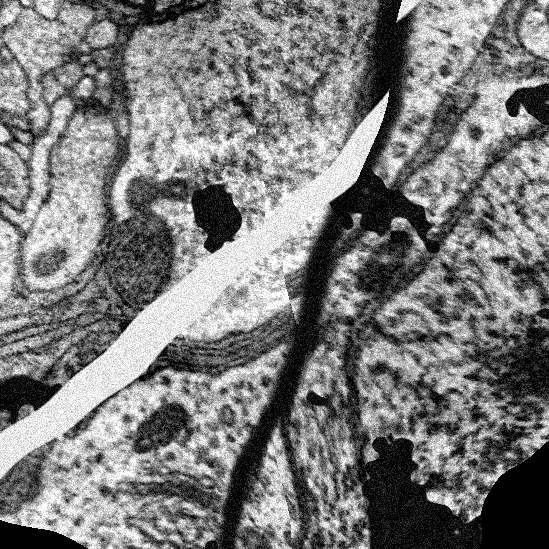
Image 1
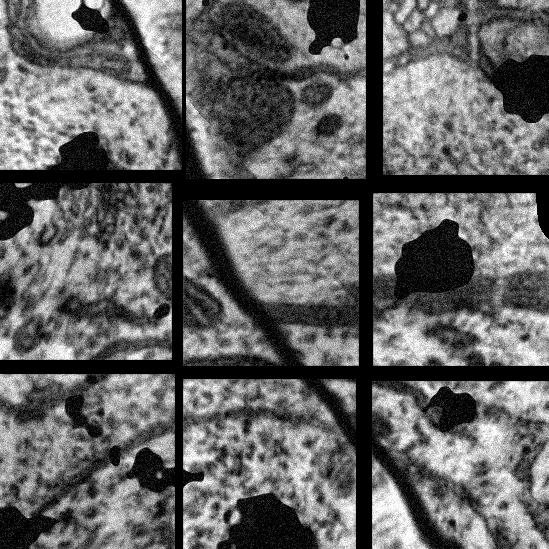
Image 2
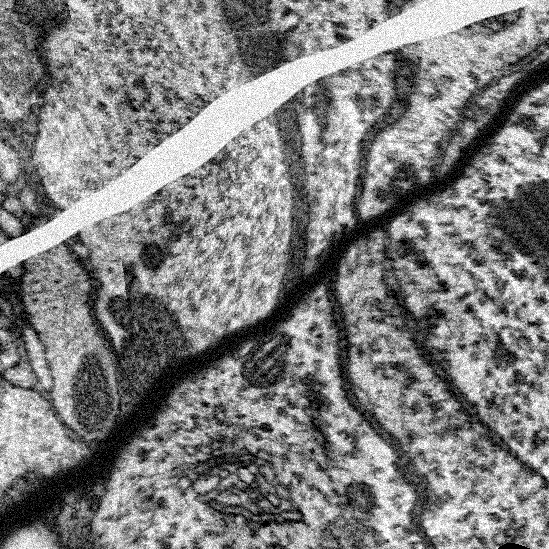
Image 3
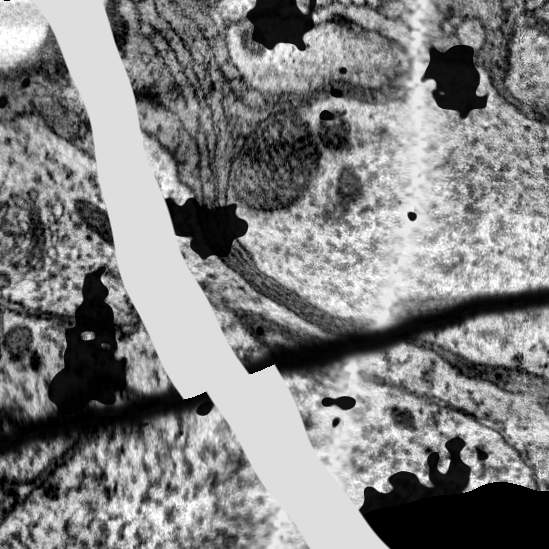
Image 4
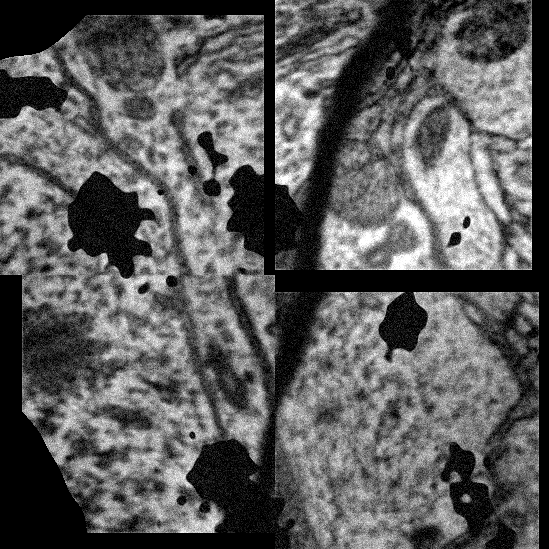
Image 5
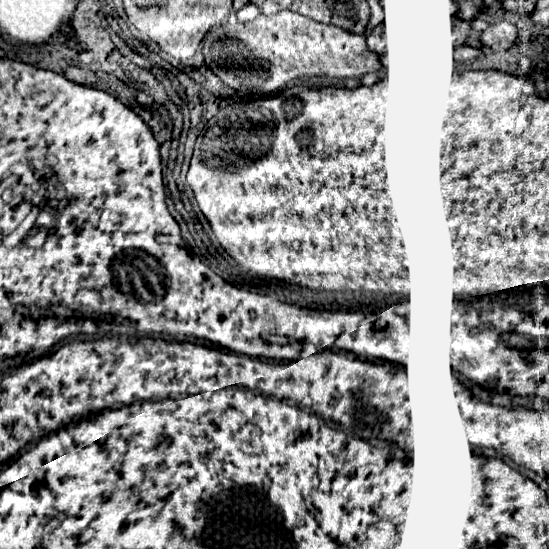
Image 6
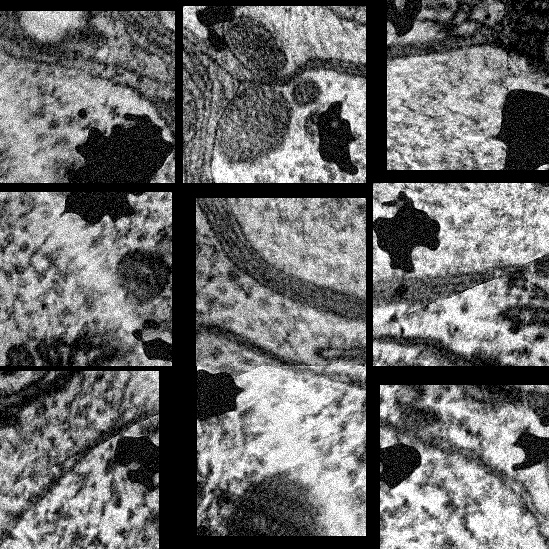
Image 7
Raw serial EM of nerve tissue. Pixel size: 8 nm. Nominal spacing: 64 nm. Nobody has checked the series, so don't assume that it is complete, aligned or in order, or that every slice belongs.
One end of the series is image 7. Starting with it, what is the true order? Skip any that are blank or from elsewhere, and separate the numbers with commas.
7, 6, 2, 3, 5, 1, 4

